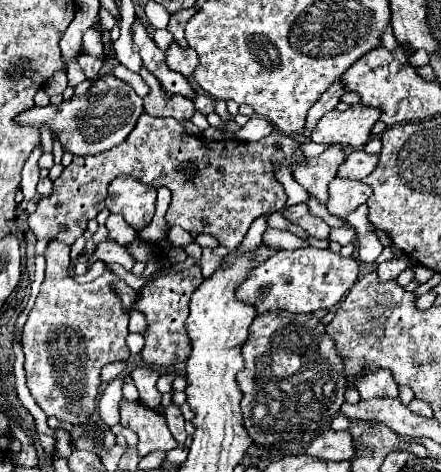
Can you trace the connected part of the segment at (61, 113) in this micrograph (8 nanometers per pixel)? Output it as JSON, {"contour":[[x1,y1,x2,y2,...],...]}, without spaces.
{"contour":[[105,75,97,79,95,87,91,87,87,95,73,95,71,101,63,101,61,105,33,107,19,115,19,123,35,127,47,123,53,133,59,133,61,145,67,147,73,155,95,155,119,145,131,133,141,113,143,99,131,89,131,85,117,79,115,75]]}

